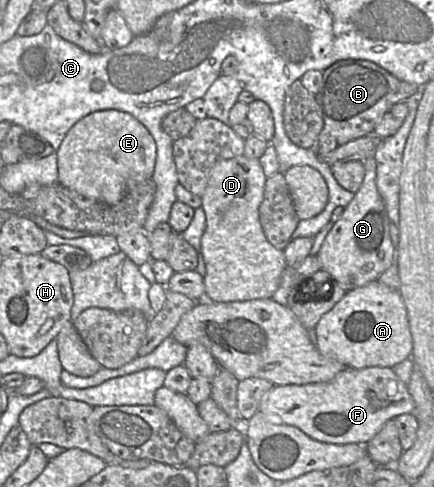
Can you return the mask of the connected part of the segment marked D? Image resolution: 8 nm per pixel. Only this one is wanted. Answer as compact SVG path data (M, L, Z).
M245 155L219 160L210 170L206 189L201 196L201 207L206 215L201 253L206 267L203 278L208 301L226 303L272 298L280 285L282 274L287 268L285 256L283 251L269 243L259 219L266 178L259 159L249 159Z

